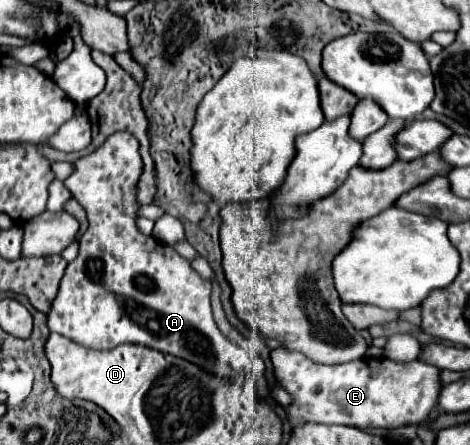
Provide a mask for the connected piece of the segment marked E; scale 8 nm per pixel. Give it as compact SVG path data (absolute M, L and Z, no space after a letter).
M282 346L272 350L270 358L276 380L294 398L294 404L288 408L292 428L300 422L344 424L354 428L398 428L420 424L434 408L440 390L440 370L420 360L400 364L388 358L370 358L368 362L354 360L330 366L316 364L304 354Z

